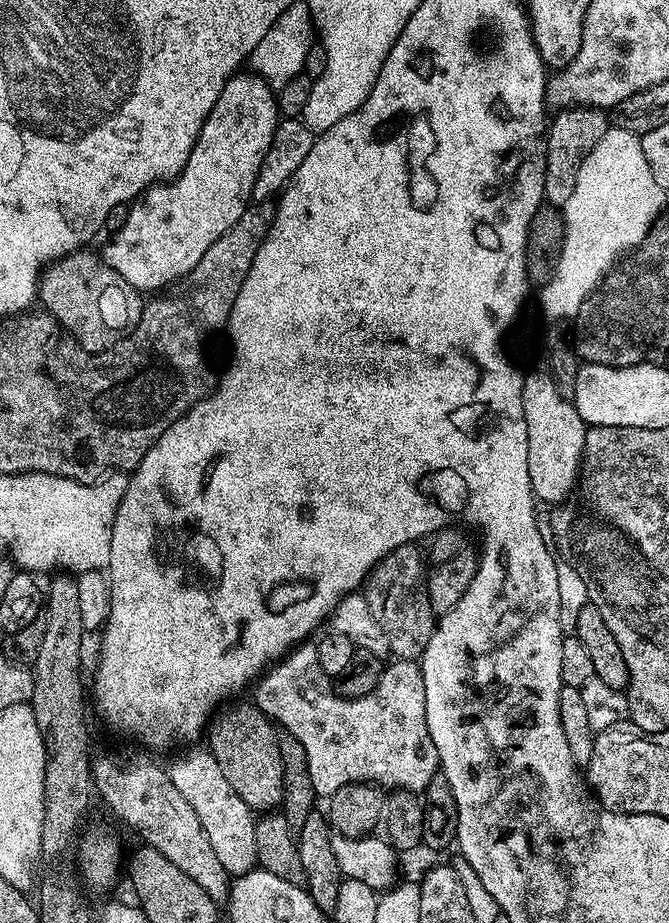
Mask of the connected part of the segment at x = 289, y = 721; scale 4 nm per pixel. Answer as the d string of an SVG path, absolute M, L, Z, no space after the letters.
M305 642L297 644L291 652L287 653L279 662L273 663L255 681L256 697L254 703L269 720L275 722L283 731L294 734L294 738L298 738L298 742L302 742L302 750L306 750L306 766L310 766L310 782L314 782L314 790L317 797L327 798L332 796L338 790L342 790L342 786L347 784L375 784L384 790L399 790L402 792L423 793L424 787L438 775L440 759L438 758L438 750L434 746L434 742L430 738L430 730L426 726L426 685L424 685L424 675L420 669L419 663L414 660L397 660L391 661L392 665L385 667L380 674L378 686L374 686L374 690L370 690L370 694L366 694L362 698L354 698L348 700L345 696L339 696L334 687L333 677L328 676L322 670L322 665L318 662L318 654L316 653L315 643Z

